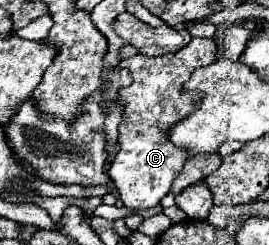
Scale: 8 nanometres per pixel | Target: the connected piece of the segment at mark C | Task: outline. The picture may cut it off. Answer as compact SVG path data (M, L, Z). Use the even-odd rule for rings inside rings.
M191 38L189 46L165 56L135 54L121 60L121 68L129 70L133 84L121 88L123 122L119 124L117 138L119 152L109 168L109 176L127 208L157 206L161 198L171 192L171 184L181 174L189 156L169 140L167 128L197 108L197 100L201 100L201 96L197 96L197 92L185 92L185 82L191 78L195 68L211 64L217 54L219 48L213 38Z

